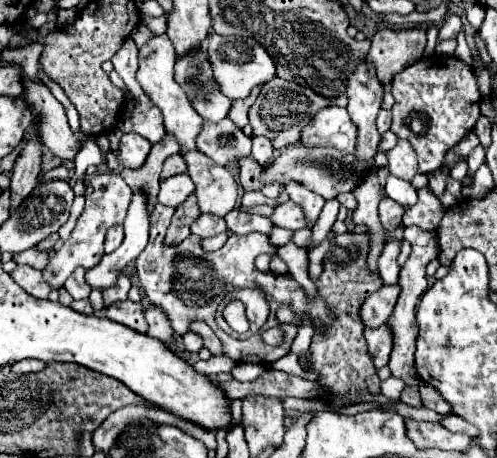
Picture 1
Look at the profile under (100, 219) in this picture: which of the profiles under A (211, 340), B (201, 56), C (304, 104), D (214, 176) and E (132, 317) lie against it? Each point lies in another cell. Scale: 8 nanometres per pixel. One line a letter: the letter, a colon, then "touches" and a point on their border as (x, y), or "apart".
A: apart
B: apart
C: apart
D: apart
E: apart

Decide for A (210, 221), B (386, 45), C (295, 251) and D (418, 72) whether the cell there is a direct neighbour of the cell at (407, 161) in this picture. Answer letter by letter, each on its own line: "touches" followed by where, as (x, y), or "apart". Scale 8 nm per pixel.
A: apart
B: apart
C: apart
D: touches (414, 150)

